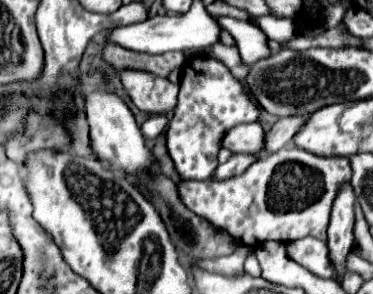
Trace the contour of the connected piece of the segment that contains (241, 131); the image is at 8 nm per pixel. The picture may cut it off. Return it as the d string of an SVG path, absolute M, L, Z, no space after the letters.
M252 122L252 124L240 124L224 136L224 148L236 152L236 154L258 154L264 148L266 140L266 130L262 124Z

